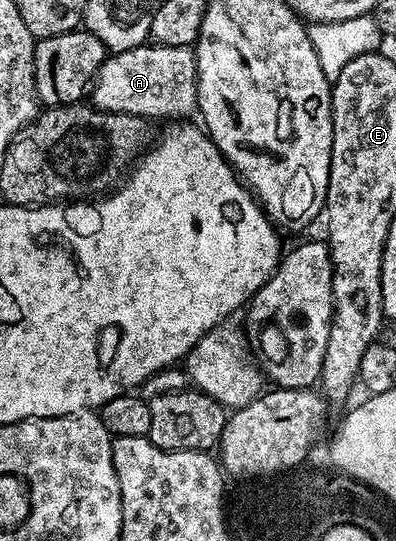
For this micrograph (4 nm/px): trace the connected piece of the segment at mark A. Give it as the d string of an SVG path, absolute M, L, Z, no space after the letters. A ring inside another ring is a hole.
M142 45L110 54L91 84L91 103L99 111L140 115L150 121L185 121L197 111L197 56L193 47Z

